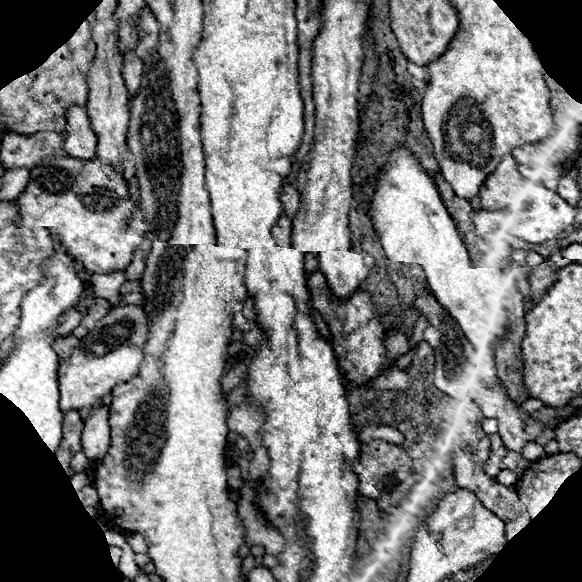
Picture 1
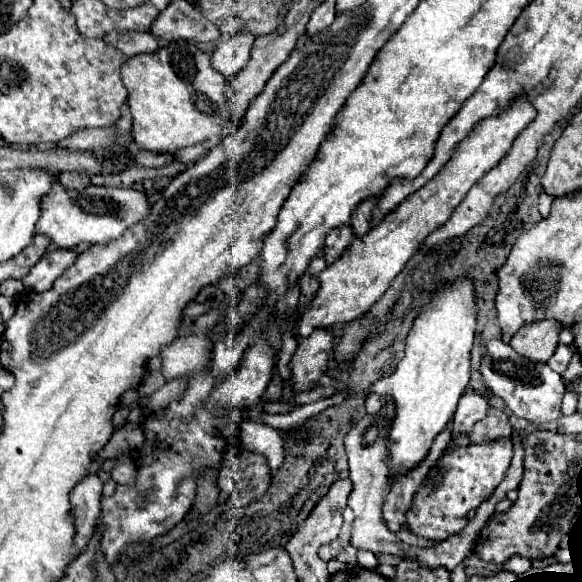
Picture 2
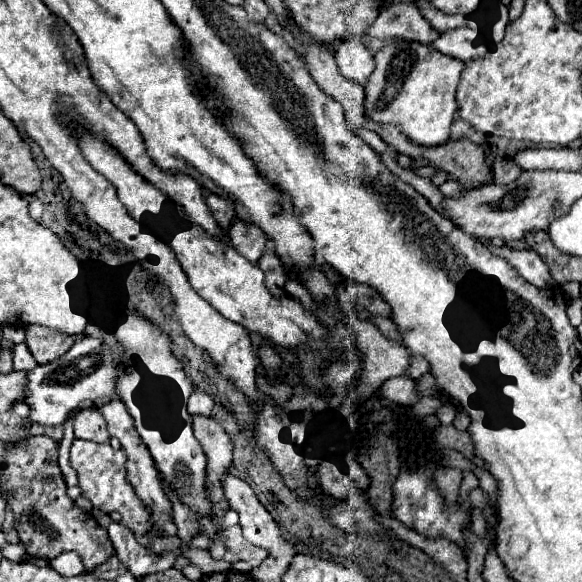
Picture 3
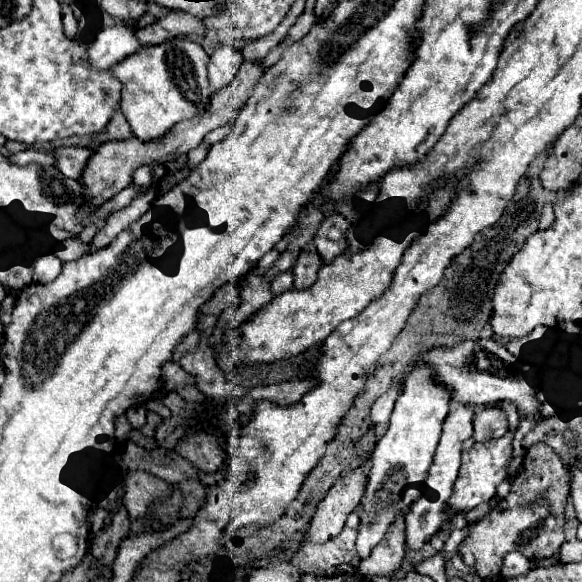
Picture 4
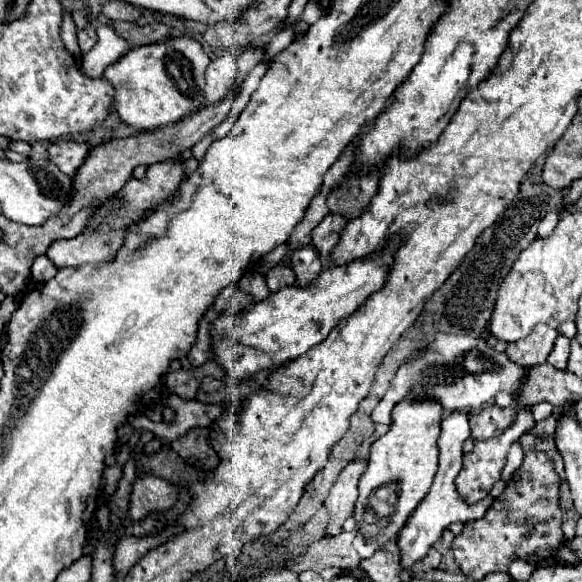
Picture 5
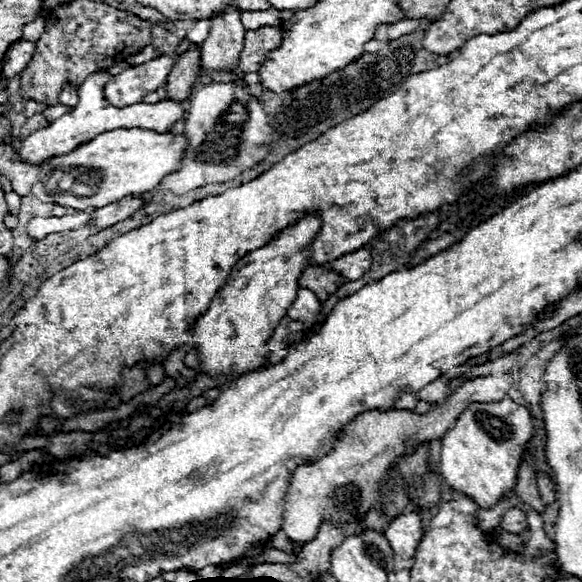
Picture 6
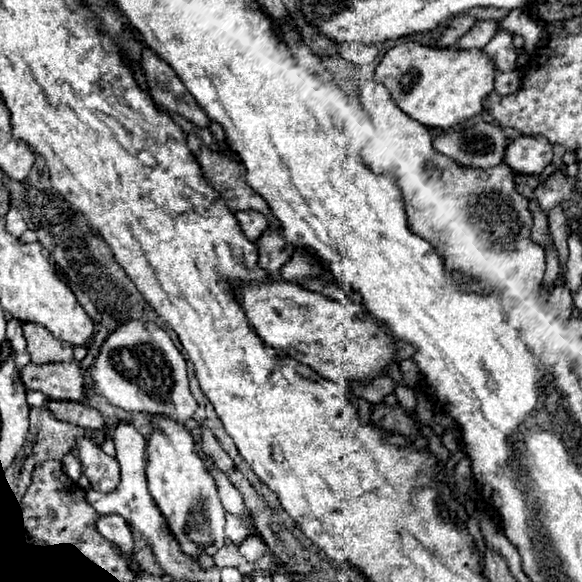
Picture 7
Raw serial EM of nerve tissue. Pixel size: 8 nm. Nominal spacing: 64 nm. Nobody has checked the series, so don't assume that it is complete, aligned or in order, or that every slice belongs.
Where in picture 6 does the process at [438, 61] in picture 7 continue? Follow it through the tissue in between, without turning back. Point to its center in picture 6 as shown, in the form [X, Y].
[479, 456]

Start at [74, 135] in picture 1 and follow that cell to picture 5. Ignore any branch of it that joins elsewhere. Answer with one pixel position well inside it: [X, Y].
[223, 69]

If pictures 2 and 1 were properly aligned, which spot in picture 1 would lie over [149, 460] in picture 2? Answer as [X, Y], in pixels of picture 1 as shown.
[292, 518]

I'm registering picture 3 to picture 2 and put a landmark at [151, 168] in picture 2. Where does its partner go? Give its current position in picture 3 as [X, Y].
[430, 168]

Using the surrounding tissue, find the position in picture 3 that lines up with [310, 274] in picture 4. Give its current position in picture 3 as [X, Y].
[271, 274]

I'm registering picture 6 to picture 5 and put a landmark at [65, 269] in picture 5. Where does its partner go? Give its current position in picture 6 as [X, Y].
[287, 518]

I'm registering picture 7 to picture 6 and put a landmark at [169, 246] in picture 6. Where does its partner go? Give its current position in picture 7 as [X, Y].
[252, 410]

